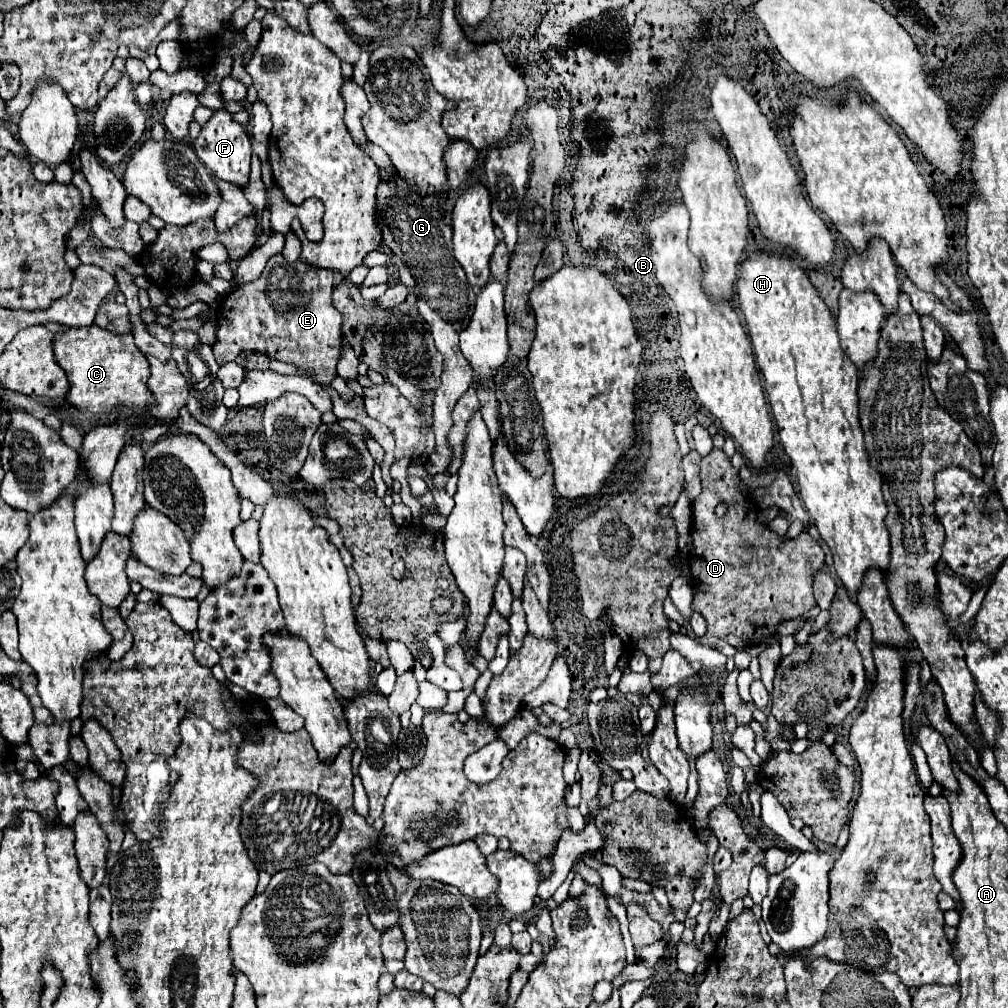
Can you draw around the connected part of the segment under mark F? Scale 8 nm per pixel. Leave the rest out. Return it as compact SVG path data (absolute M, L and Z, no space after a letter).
M215 111L211 121L203 125L199 139L193 143L193 149L197 157L203 161L203 165L213 173L213 177L233 183L241 189L247 187L249 183L249 173L251 173L251 141L245 135L243 125L235 123L231 119L231 113L227 111Z

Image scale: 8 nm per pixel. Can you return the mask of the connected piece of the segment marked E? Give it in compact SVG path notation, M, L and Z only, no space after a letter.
M281 255L271 257L259 279L243 283L223 297L217 311L217 341L213 345L217 363L225 365L229 361L235 361L241 353L259 351L269 359L277 359L307 371L311 375L311 381L319 385L329 385L331 379L337 377L335 369L339 363L339 353L343 349L341 315L331 305L333 287L335 287L335 273L331 273L329 269L315 269L303 261L287 265L287 261Z

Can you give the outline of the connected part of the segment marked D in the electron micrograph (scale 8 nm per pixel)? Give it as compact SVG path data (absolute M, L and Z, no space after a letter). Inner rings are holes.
M713 449L707 457L701 459L703 491L691 503L693 547L689 553L689 563L691 563L691 577L697 581L693 609L697 609L707 621L705 637L695 639L697 643L703 643L703 645L711 645L719 639L725 639L727 635L737 635L747 641L767 639L769 635L775 635L777 625L781 621L795 619L815 607L811 583L813 583L813 573L817 573L823 567L823 557L825 557L823 549L805 531L799 533L795 539L785 541L783 537L767 529L767 525L759 523L753 501L739 491L739 481L741 481L739 473L733 469L731 461L721 449ZM719 503L727 503L729 513L725 517L715 515L715 507Z

